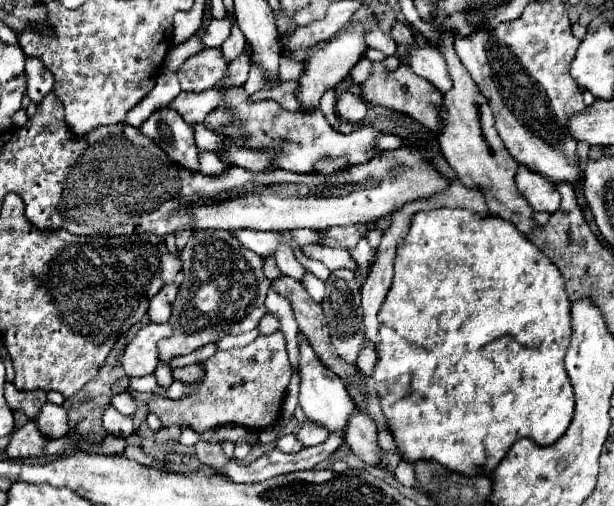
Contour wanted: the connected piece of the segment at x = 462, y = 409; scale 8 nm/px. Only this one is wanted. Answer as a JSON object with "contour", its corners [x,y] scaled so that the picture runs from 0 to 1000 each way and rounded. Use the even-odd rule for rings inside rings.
{"contour":[[[708,413],[699,421],[679,421],[663,468],[647,492],[640,563],[617,615],[617,698],[607,733],[611,769],[617,777],[621,808],[634,856],[643,872],[643,887],[663,915],[676,915],[686,907],[712,911],[728,931],[774,943],[780,935],[803,931],[842,868],[858,864],[884,883],[901,879],[923,852],[936,800],[933,765],[917,721],[917,706],[930,674],[930,654],[927,591],[910,532],[904,532],[904,524],[891,516],[891,504],[878,500],[878,492],[871,492],[871,484],[865,484],[865,476],[849,464],[839,445],[832,445],[832,437],[819,437],[816,429],[787,433],[780,425],[761,421],[761,413]]]}

